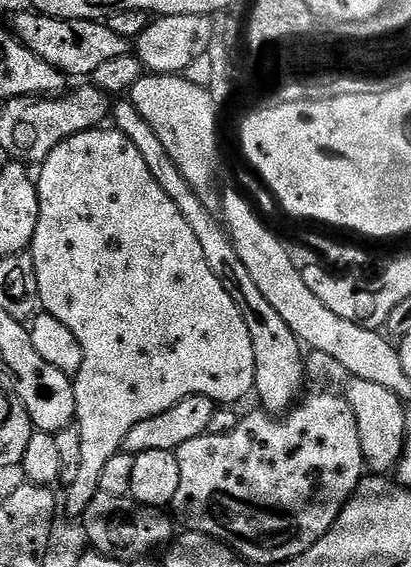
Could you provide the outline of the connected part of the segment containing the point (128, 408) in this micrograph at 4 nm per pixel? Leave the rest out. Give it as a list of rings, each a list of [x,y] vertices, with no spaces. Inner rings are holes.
[[[100,127],[65,139],[38,166],[37,188],[39,191],[39,218],[37,231],[29,250],[33,263],[37,267],[37,291],[42,312],[53,315],[53,319],[61,319],[73,335],[77,335],[77,343],[81,343],[81,371],[73,378],[75,386],[75,420],[81,431],[81,463],[77,463],[77,476],[73,483],[66,486],[67,513],[75,519],[82,518],[83,512],[93,503],[99,492],[99,476],[105,463],[113,459],[123,448],[125,435],[137,427],[137,423],[145,423],[145,419],[153,419],[153,415],[161,415],[169,411],[181,399],[190,397],[207,397],[216,403],[235,403],[246,393],[250,394],[255,387],[255,360],[253,359],[253,339],[249,339],[249,327],[245,327],[245,319],[241,319],[241,311],[237,311],[237,303],[229,299],[229,291],[221,287],[217,275],[205,263],[205,255],[189,223],[185,223],[185,215],[177,211],[173,199],[157,187],[157,179],[145,164],[141,151],[133,147],[133,143],[120,129]]]

